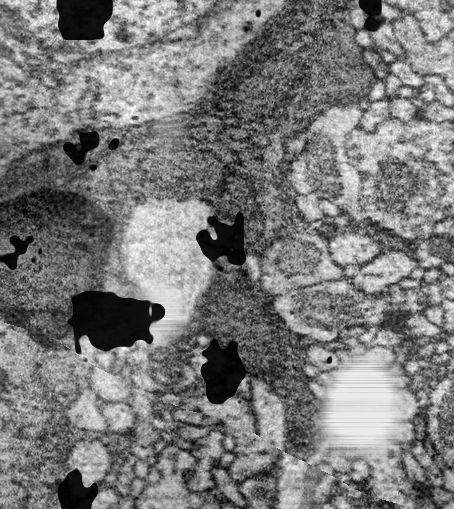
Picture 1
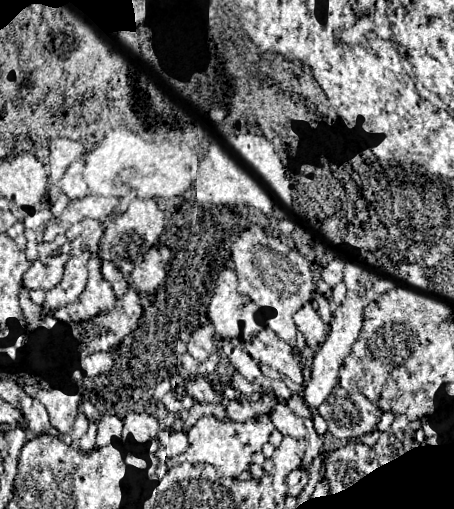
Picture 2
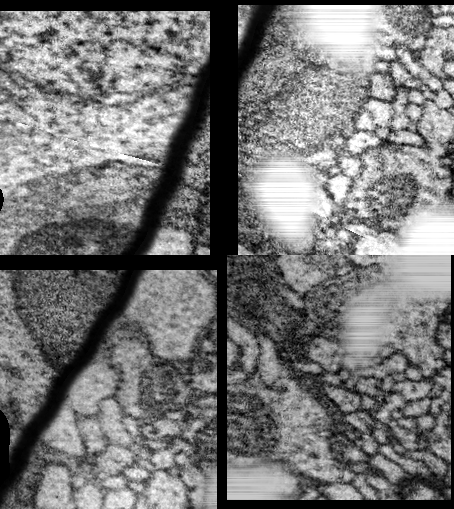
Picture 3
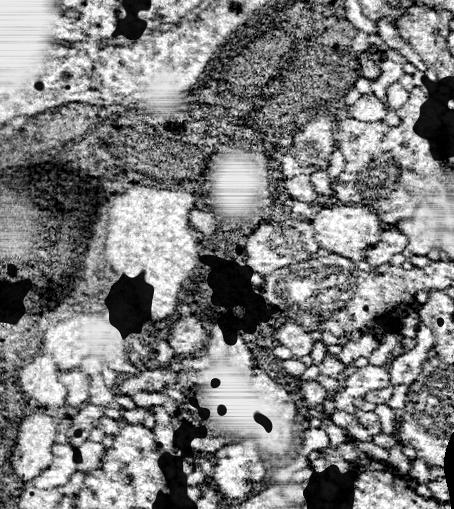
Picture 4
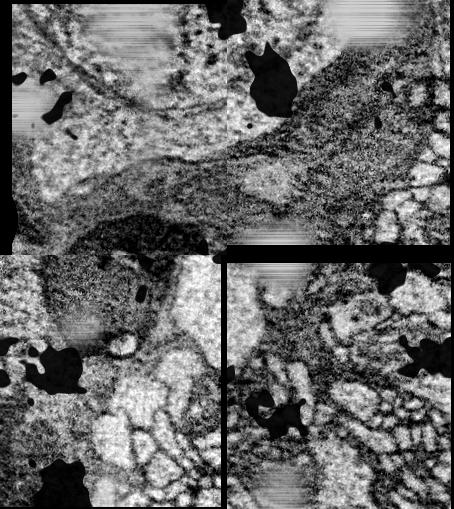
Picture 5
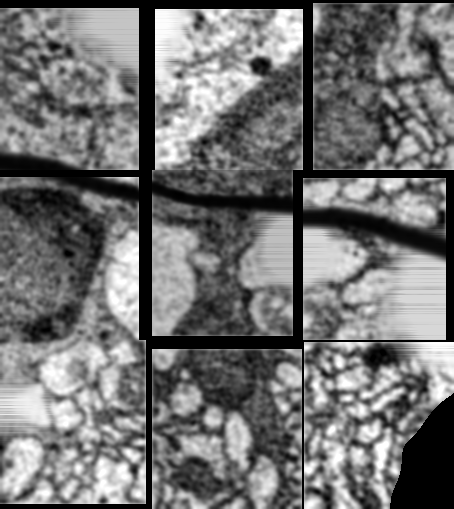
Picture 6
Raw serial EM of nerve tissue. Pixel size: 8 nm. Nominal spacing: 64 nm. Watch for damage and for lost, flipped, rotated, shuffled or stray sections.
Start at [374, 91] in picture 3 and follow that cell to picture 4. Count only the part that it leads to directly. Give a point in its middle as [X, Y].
[370, 63]

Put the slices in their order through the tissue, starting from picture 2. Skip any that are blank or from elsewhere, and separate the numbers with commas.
2, 1, 6, 4, 3, 5

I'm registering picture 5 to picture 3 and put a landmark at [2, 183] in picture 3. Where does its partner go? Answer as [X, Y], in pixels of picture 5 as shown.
[60, 179]

